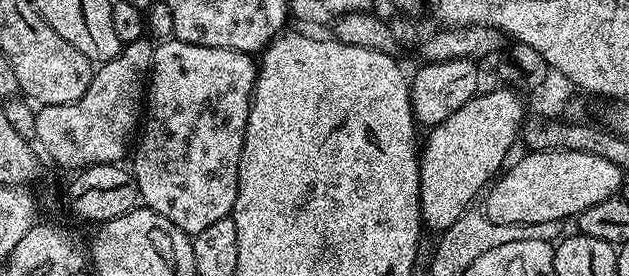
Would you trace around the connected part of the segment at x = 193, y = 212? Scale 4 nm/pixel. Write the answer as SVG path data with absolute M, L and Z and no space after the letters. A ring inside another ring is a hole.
M171 40L172 42L159 43L153 52L150 77L147 80L146 89L146 113L142 118L142 129L138 134L138 145L135 147L136 159L130 164L130 171L136 178L139 197L147 209L158 212L170 220L170 224L178 224L189 236L195 236L202 232L202 228L210 228L214 220L222 220L229 217L234 208L234 200L238 196L240 187L240 177L238 168L240 167L240 157L242 156L242 144L244 143L244 133L246 124L250 116L252 107L252 93L256 91L256 76L258 73L258 62L251 54L243 54L240 50L230 48L210 48L209 46L199 46L189 42Z

